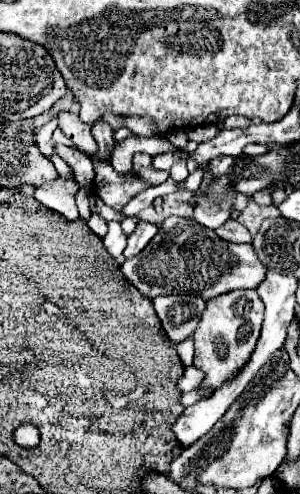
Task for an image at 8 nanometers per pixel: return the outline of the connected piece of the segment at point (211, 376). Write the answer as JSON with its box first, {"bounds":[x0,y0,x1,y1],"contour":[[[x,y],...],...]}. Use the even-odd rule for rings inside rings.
{"bounds":[194,289,264,389],"contour":[[[236,289],[218,295],[206,303],[204,315],[194,331],[196,355],[194,365],[206,373],[202,387],[218,389],[228,377],[238,373],[252,355],[252,349],[260,337],[260,327],[264,321],[264,303],[254,289]]]}

